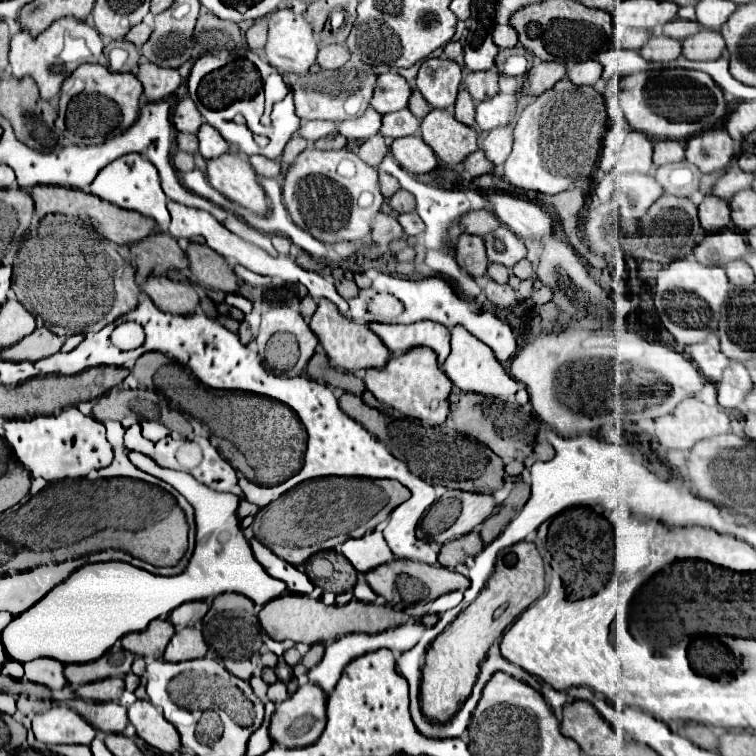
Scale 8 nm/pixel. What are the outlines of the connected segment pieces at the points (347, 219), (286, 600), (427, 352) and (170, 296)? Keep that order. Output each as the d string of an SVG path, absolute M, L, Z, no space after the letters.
M307 146L283 178L283 202L293 222L303 230L307 224L307 230L325 244L365 238L383 200L377 170L345 148L323 152Z
M285 594L281 598L275 598L263 606L259 612L259 622L263 630L273 640L293 640L293 642L305 642L315 644L323 642L329 644L349 632L365 632L365 634L377 634L389 628L395 628L407 620L407 614L395 612L389 606L375 606L369 602L351 600L345 606L327 606L323 600L315 600L311 596L303 594Z
M417 346L407 350L401 356L393 356L383 368L369 368L365 370L363 382L367 390L381 402L389 404L391 408L403 412L405 416L429 420L435 424L443 424L449 414L447 396L451 392L451 380L439 370L437 356L431 348Z
M167 276L147 278L141 284L141 290L161 308L163 312L193 312L199 304L199 296L189 282L173 282Z

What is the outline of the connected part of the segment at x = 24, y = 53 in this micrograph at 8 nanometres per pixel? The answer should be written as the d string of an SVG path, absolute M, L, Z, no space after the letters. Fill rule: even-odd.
M61 18L57 22L51 24L51 28L47 28L41 36L33 38L29 36L29 32L19 30L13 38L11 38L11 50L9 50L9 68L11 68L11 76L21 80L25 76L31 76L37 82L37 88L41 92L41 98L49 100L49 98L57 98L61 92L63 82L69 78L69 74L75 70L75 64L67 64L59 58L59 52L63 50L63 34L77 34L83 36L89 42L89 48L93 52L93 62L99 62L101 54L103 54L103 40L97 34L95 28L87 26L85 22L77 22L73 18Z

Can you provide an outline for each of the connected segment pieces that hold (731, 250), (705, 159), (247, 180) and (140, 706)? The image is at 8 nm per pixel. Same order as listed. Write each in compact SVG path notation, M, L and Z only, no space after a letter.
M725 228L721 232L711 232L695 248L695 258L703 264L729 264L729 260L739 260L747 252L747 242L741 232Z
M723 128L709 130L701 136L693 136L687 142L685 160L697 166L703 174L711 174L729 166L733 158L733 140Z
M225 154L217 160L207 160L207 176L213 188L217 188L229 200L245 206L253 214L267 214L269 206L265 192L257 182L257 174L253 166L241 160L237 154Z
M137 700L131 704L129 720L137 730L137 736L147 744L159 748L165 754L175 754L181 750L181 736L175 732L175 726L167 722L149 700Z

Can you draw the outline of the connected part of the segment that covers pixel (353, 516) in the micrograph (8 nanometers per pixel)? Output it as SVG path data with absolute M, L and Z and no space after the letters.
M317 478L317 480L307 480L307 482L291 488L289 492L285 492L283 496L279 496L277 500L273 500L269 506L263 508L261 528L259 528L257 538L271 552L275 552L279 558L287 560L293 566L301 566L315 552L327 550L329 538L339 536L339 534L349 534L355 528L357 530L351 536L355 536L355 538L363 536L365 532L373 530L379 522L383 522L399 504L403 504L401 502L403 496L407 496L407 498L411 496L411 492L397 480L387 482L385 486L387 486L385 490L389 490L387 492L389 494L387 506L385 506L383 488L373 484L373 480L369 480L369 478Z

